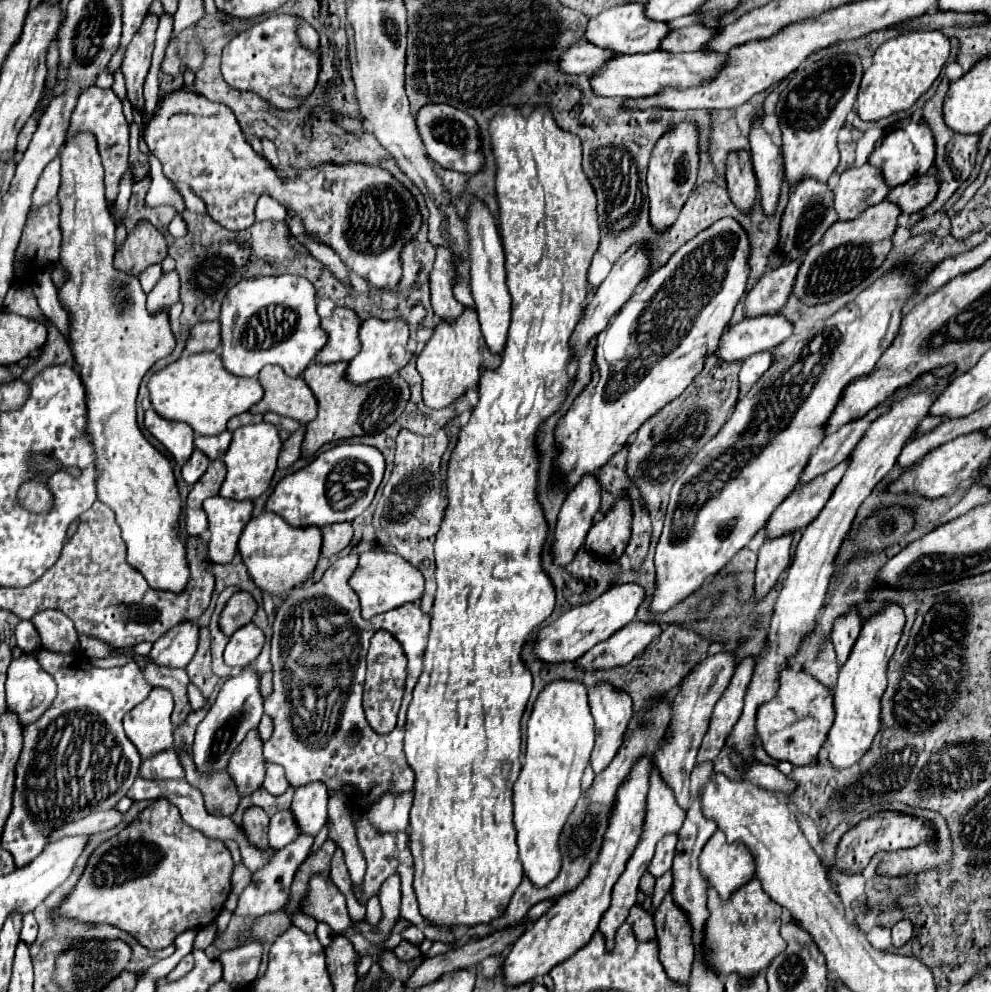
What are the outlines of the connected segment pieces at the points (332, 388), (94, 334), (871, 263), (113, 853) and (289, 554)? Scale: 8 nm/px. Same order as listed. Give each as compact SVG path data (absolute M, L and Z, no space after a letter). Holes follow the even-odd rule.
M346 362L336 364L308 364L304 370L304 380L314 392L318 400L318 416L306 424L304 444L302 444L302 456L312 458L318 448L332 440L344 440L354 436L366 436L366 434L378 434L386 430L398 416L402 414L404 406L408 404L410 390L408 384L396 374L384 380L372 380L364 386L352 386L344 380ZM400 408L400 414L398 414Z
M76 132L66 140L58 156L62 164L60 168L62 184L58 192L62 246L60 246L58 264L66 272L66 280L58 288L58 300L70 320L68 344L74 362L80 366L80 378L86 390L86 410L88 410L86 438L90 440L96 452L98 500L110 506L116 514L116 522L122 528L122 538L128 546L128 564L132 564L138 572L142 572L142 576L152 588L182 592L188 582L188 562L186 562L184 544L174 532L174 526L180 518L182 502L176 488L172 464L144 438L144 434L136 424L138 386L144 374L150 370L150 366L174 350L176 338L170 328L168 312L156 312L156 316L148 312L144 304L146 294L140 286L138 276L132 276L132 272L120 272L112 264L114 244L116 244L114 240L116 224L104 200L102 162L96 138L92 136L92 132Z
M882 200L880 204L864 210L860 218L834 222L822 236L822 240L806 252L800 264L792 290L798 296L798 300L804 302L806 306L824 304L846 294L848 290L858 286L864 278L868 278L886 260L886 254L892 248L890 238L896 230L898 214L900 208L896 204Z
M160 798L150 808L146 808L126 830L102 842L94 850L80 882L62 902L60 914L82 922L114 924L136 936L142 946L150 950L160 950L172 944L178 934L202 928L220 914L230 894L232 870L234 862L226 844L206 838L198 830L184 824L178 808L168 800Z
M270 512L252 518L238 542L238 550L242 554L242 562L248 568L250 578L262 592L268 594L284 594L292 588L302 586L316 568L316 562L320 558L320 546L322 546L320 528L316 526L294 528L288 522L284 522L278 514Z

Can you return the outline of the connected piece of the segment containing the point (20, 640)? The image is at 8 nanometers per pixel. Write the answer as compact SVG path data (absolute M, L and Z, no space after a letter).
M21 620L15 628L17 646L24 652L32 652L41 647L40 636L31 621Z

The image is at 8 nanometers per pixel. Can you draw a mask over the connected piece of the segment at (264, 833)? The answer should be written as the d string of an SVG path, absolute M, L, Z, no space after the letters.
M248 806L246 816L242 818L244 830L248 832L248 838L258 848L266 848L268 844L268 814L260 806Z

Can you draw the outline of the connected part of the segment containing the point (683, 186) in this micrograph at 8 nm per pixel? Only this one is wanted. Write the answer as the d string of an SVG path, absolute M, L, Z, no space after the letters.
M680 122L654 144L650 164L648 164L648 196L650 196L650 222L662 232L676 218L680 208L684 206L688 194L692 192L698 178L698 162L700 162L700 132L694 122Z

